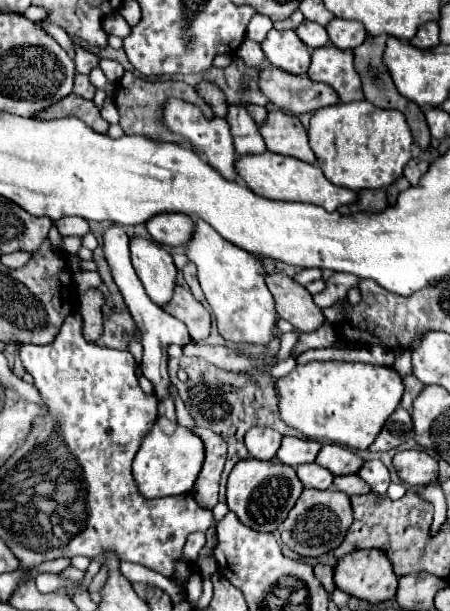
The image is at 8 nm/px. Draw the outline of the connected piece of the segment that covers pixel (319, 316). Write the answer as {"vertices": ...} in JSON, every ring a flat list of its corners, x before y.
{"vertices":[[269,274,267,288,271,290,277,308,285,310,285,320,293,324,297,332,313,332,323,326,325,316,313,302,313,296,285,274]]}

